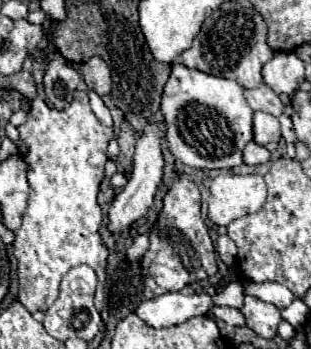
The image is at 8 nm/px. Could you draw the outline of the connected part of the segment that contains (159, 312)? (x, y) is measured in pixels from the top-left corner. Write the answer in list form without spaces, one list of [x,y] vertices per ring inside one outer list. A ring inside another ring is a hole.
[[[165,293],[155,299],[145,299],[137,307],[137,315],[151,327],[171,327],[179,325],[191,317],[205,315],[213,307],[209,295],[183,295],[183,293]]]

